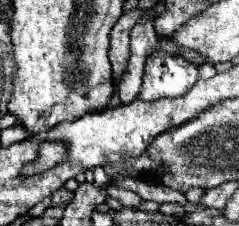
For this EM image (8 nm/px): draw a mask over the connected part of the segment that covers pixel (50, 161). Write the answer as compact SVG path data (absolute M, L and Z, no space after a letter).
M44 141L38 149L38 159L32 161L30 165L22 167L20 175L22 177L32 177L36 173L44 173L54 169L56 165L68 161L68 147L58 143L58 141Z

